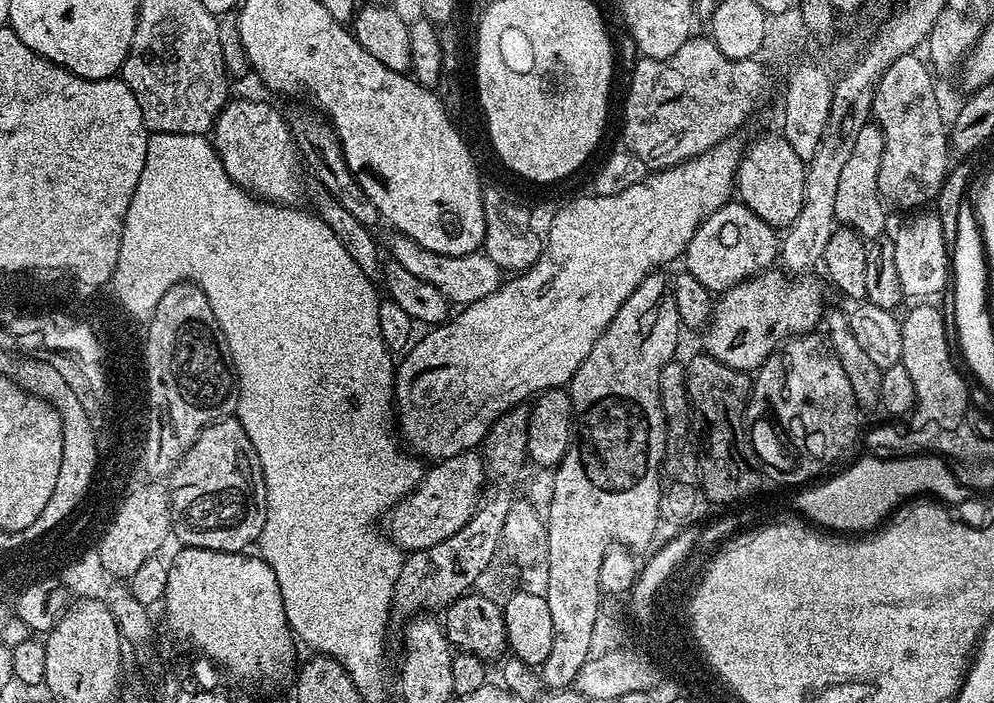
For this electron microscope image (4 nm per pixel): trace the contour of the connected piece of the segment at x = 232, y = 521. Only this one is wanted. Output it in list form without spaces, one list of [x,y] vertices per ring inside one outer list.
[[[225,418],[216,421],[214,424],[208,425],[200,431],[200,437],[194,441],[190,446],[190,450],[186,450],[186,454],[175,464],[170,472],[172,477],[172,484],[176,489],[171,489],[170,492],[170,532],[173,537],[177,536],[181,541],[181,545],[190,548],[205,548],[206,550],[214,550],[215,552],[244,552],[245,550],[257,543],[261,534],[264,532],[264,501],[261,493],[252,485],[252,476],[248,473],[248,463],[253,463],[254,453],[252,450],[252,443],[250,438],[246,434],[246,430],[240,424],[239,419],[236,418]]]

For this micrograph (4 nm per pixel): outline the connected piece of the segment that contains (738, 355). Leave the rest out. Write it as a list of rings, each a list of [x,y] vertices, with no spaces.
[[[771,268],[727,288],[714,304],[716,340],[708,340],[703,351],[726,366],[748,372],[759,369],[789,340],[809,335],[826,314],[824,290],[814,274],[793,278],[783,269]]]

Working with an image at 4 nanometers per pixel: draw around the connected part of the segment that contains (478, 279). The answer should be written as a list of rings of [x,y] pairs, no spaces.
[[[393,235],[392,257],[395,263],[402,266],[409,274],[422,278],[422,282],[430,282],[442,290],[442,294],[453,305],[467,306],[486,298],[494,289],[502,283],[502,270],[483,251],[471,252],[465,256],[451,256],[450,254],[438,254],[434,250],[426,250],[426,246],[418,246],[414,238]]]

